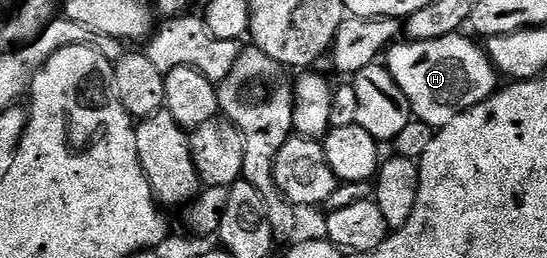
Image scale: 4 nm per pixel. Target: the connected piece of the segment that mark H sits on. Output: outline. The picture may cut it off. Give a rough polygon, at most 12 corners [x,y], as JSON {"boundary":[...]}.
{"boundary":[[459,32],[400,40],[385,67],[434,130],[498,90]]}

